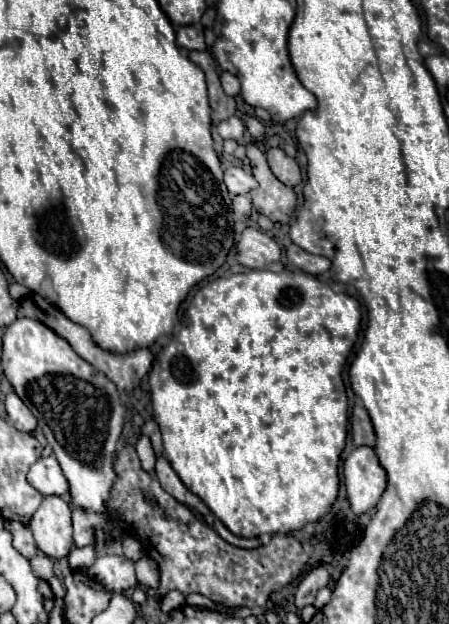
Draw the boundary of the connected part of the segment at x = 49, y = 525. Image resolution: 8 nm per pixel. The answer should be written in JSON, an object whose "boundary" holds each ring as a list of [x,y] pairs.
{"boundary":[[[49,495],[43,499],[37,513],[31,517],[29,527],[35,535],[37,547],[51,559],[63,559],[73,547],[71,537],[71,507],[59,497]]]}

